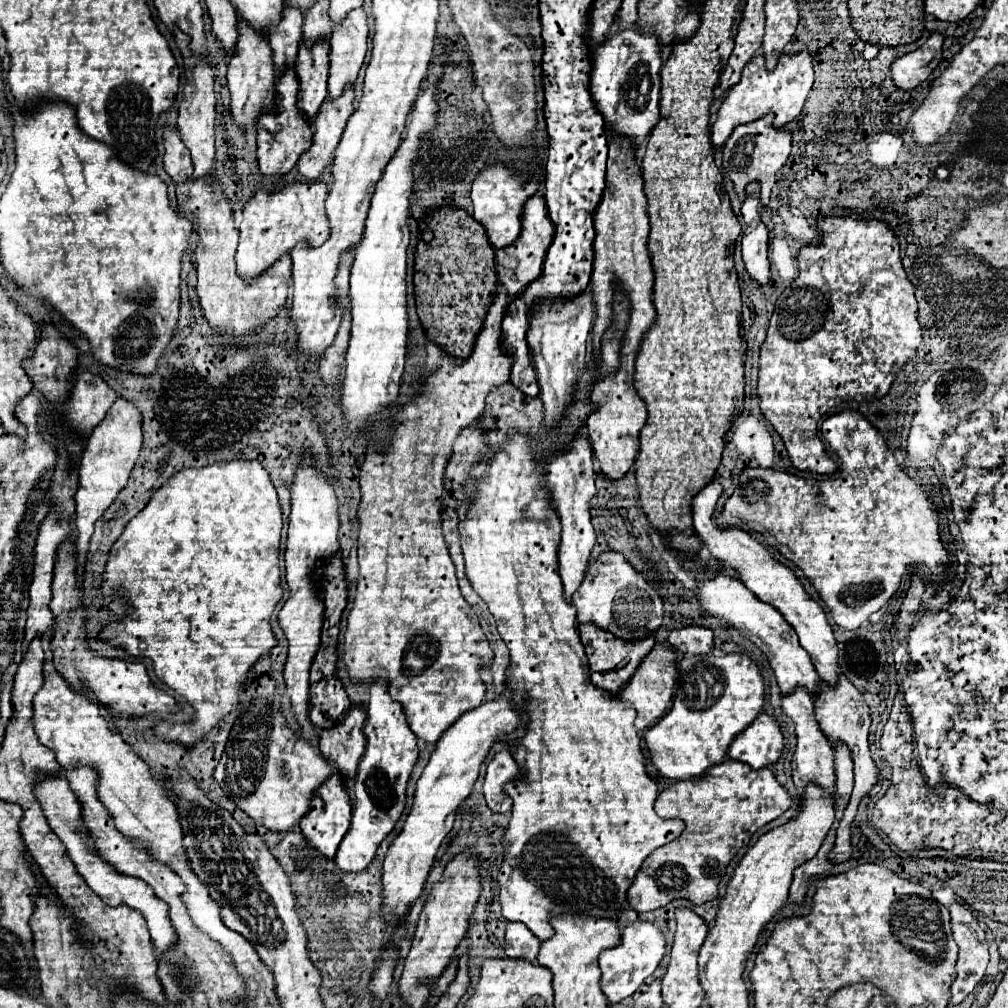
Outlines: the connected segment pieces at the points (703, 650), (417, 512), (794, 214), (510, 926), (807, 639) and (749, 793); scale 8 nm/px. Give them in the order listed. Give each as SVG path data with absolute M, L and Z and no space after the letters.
M687 626L671 630L667 642L671 648L683 654L707 654L713 648L713 632L701 626Z
M499 288L471 356L467 360L455 360L451 356L443 358L443 366L425 378L421 396L411 400L395 416L397 424L391 448L385 452L369 448L361 468L361 532L357 538L359 580L355 602L349 612L343 662L353 684L363 684L367 680L377 682L379 678L387 680L387 692L403 706L411 732L427 744L435 744L461 714L481 705L485 698L481 670L485 662L493 660L491 644L483 634L473 608L465 602L457 586L455 564L441 534L441 496L445 492L445 468L453 456L457 436L463 428L481 418L489 392L509 380L511 360L499 348L501 320L509 302L507 292Z
M783 206L779 208L779 216L783 218L783 224L785 224L785 232L793 238L799 238L799 240L805 240L807 244L813 244L817 242L815 238L815 232L809 228L803 212L799 212L797 208L793 206Z
M507 922L505 930L505 954L509 958L525 958L535 962L539 954L539 938L523 922Z
M715 476L691 502L691 512L693 512L693 528L697 532L697 536L701 538L699 542L705 544L711 552L713 558L717 558L721 564L731 566L731 570L739 576L741 582L745 582L745 586L763 602L775 606L777 610L781 610L783 618L787 618L787 622L795 628L801 646L809 652L815 670L819 672L821 680L827 680L827 684L835 684L837 682L837 674L839 674L839 664L837 664L837 642L833 638L833 628L827 622L825 610L821 608L821 604L817 600L813 600L809 596L809 592L803 588L799 576L787 568L785 564L781 564L779 560L775 560L767 548L753 536L753 534L733 534L735 530L721 530L715 522L713 522L713 512L715 512L715 504L719 500L719 496L723 494L723 486L719 482L719 478Z
M725 760L711 766L703 776L677 782L663 790L655 802L655 812L663 818L681 818L685 830L679 838L645 858L627 892L629 904L637 912L653 912L677 898L693 904L713 900L731 858L749 844L759 828L779 818L791 802L787 788L777 782L769 768L753 770L739 760Z

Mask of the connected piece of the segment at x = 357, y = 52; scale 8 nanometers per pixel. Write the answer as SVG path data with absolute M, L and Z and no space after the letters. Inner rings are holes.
M363 8L353 10L343 26L335 26L329 46L329 98L339 98L347 86L353 86L367 52L367 16Z

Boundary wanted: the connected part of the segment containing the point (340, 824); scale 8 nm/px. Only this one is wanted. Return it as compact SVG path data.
M333 774L319 788L319 794L315 794L315 802L311 804L311 814L307 814L307 818L303 818L303 822L299 824L301 834L311 848L321 852L325 858L333 860L345 832L349 830L349 824L351 824L351 800L349 800L347 790L343 790L343 786L339 786L339 774Z

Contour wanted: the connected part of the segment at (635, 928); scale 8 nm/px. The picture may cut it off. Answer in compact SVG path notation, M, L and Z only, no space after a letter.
M635 922L623 928L621 944L607 948L599 954L599 968L601 968L601 990L607 996L609 1004L617 1004L623 998L631 996L641 982L655 972L661 958L665 954L665 938L657 926L651 922Z

